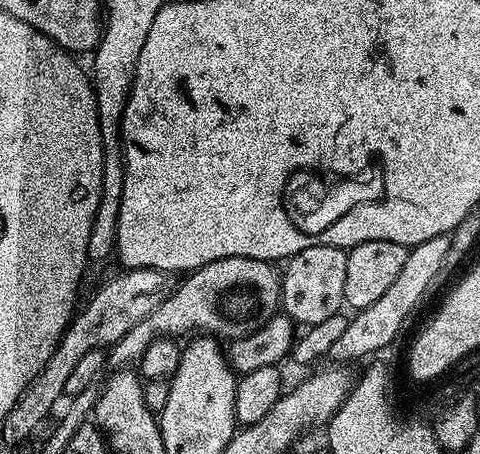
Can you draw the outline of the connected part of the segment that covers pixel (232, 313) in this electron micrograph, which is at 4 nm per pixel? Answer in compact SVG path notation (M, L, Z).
M225 257L219 261L208 263L204 267L195 269L193 273L185 278L186 281L177 286L171 297L164 299L148 319L136 323L124 339L120 339L109 350L108 357L115 366L130 367L133 363L141 362L142 356L152 342L157 341L159 337L173 335L175 338L182 339L187 335L209 335L215 339L223 339L227 342L238 341L241 337L247 337L256 332L268 319L276 316L280 309L280 298L282 296L282 274L269 261L260 259L248 259L247 257Z

